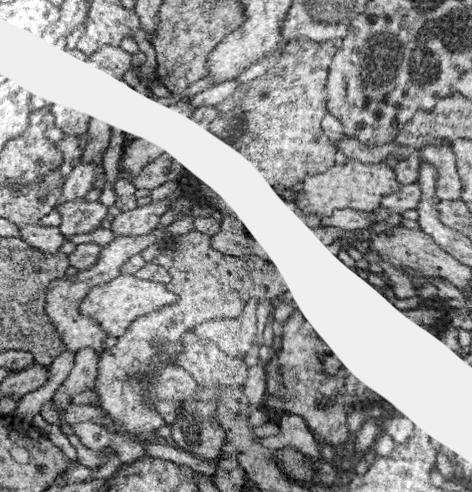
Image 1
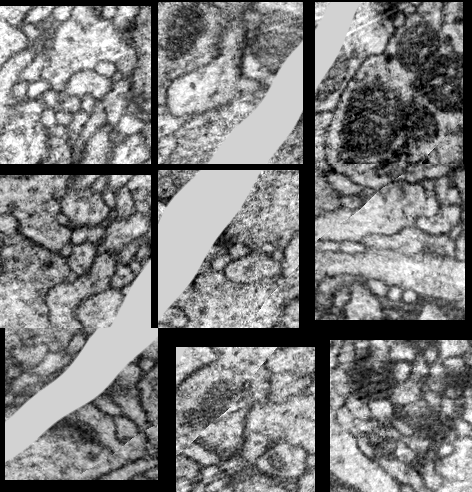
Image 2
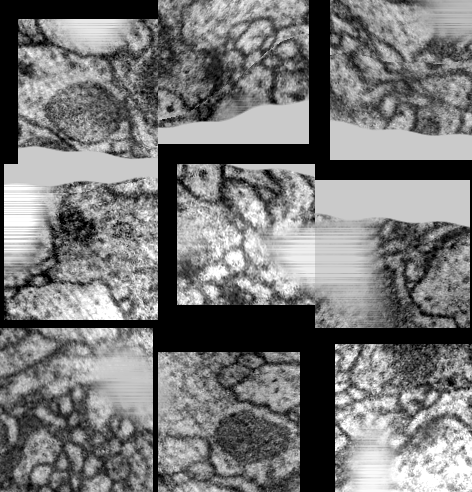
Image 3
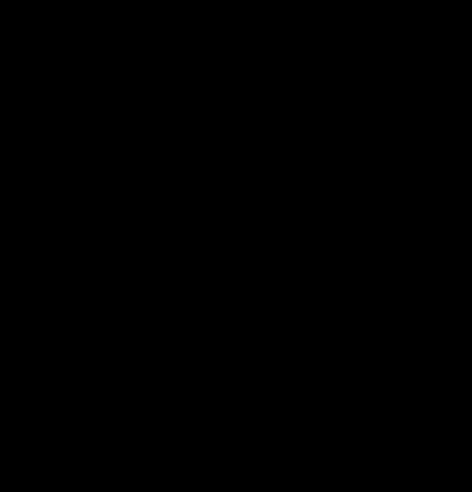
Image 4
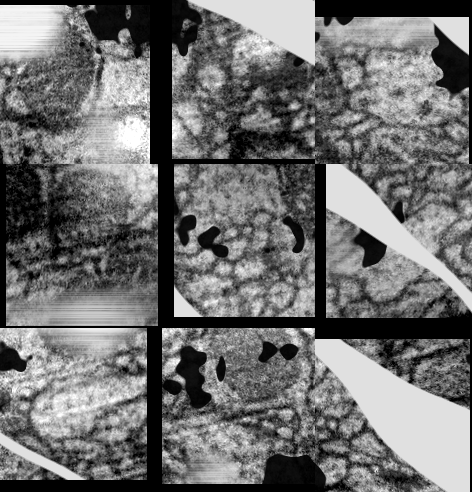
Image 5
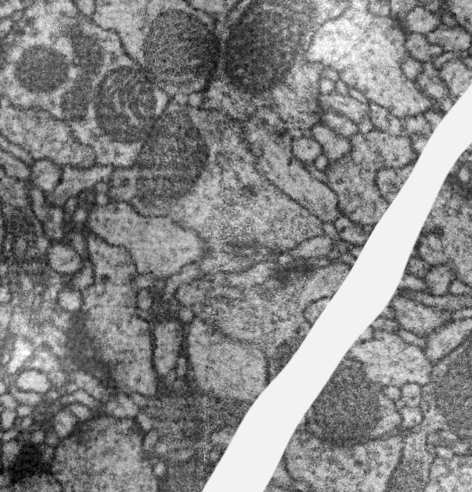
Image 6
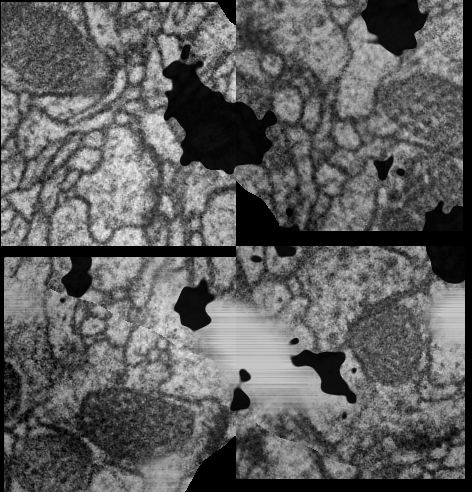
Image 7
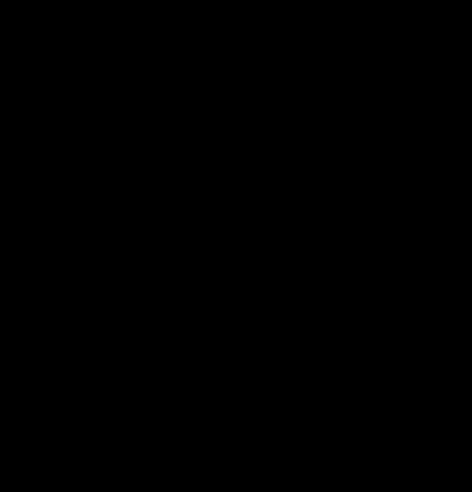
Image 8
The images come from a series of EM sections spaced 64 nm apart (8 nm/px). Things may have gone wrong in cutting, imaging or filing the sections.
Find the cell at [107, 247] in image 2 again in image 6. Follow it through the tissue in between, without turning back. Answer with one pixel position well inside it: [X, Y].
[419, 321]

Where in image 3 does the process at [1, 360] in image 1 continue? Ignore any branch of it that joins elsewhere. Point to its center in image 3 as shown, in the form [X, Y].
[409, 402]

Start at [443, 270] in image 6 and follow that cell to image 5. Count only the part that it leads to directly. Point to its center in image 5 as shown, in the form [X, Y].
[454, 130]

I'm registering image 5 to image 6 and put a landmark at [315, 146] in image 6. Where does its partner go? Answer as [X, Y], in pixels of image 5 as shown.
[274, 290]

